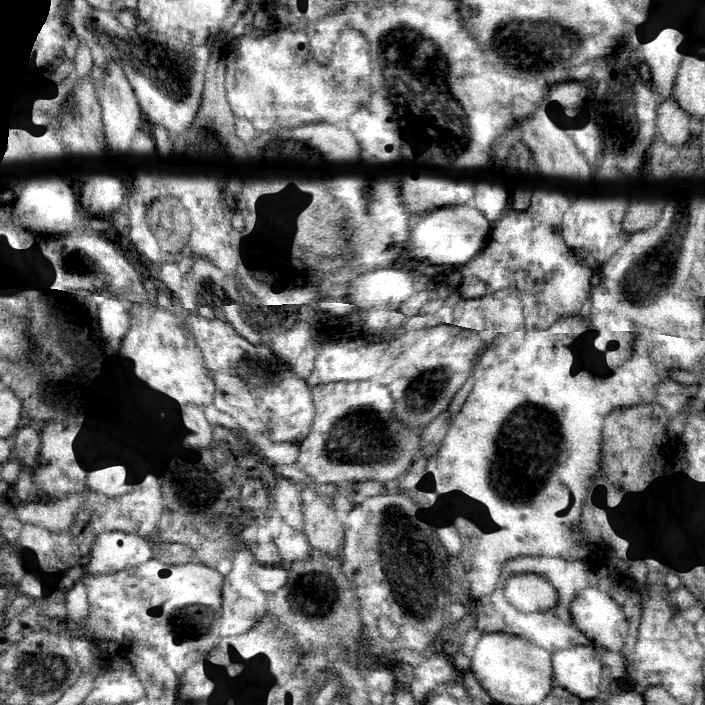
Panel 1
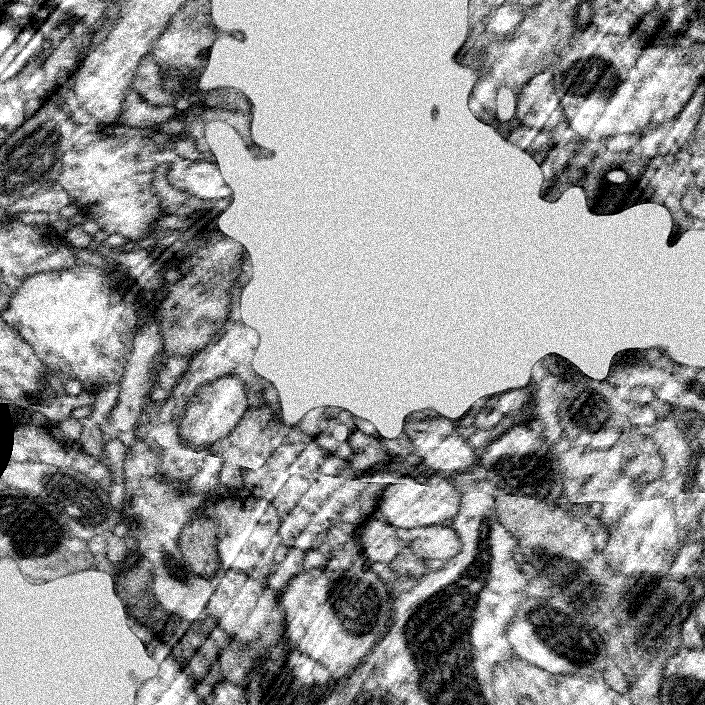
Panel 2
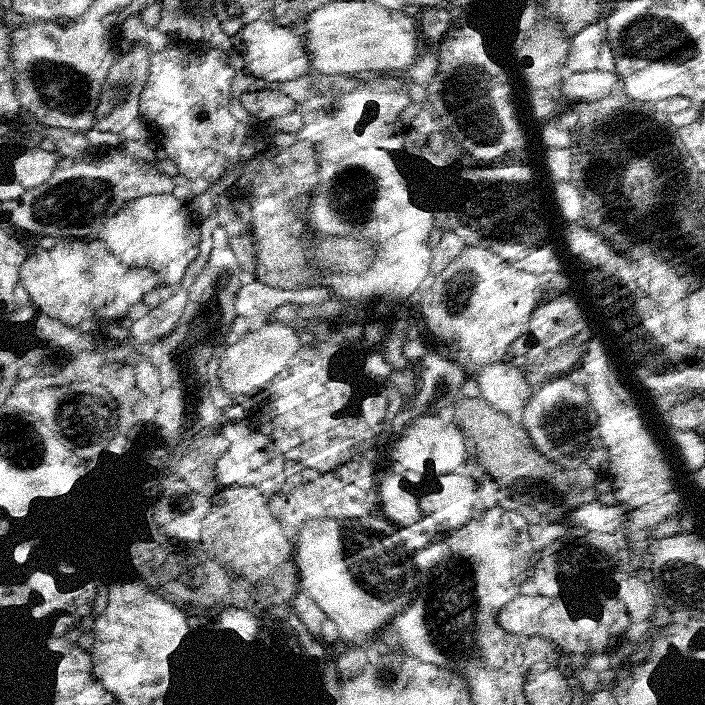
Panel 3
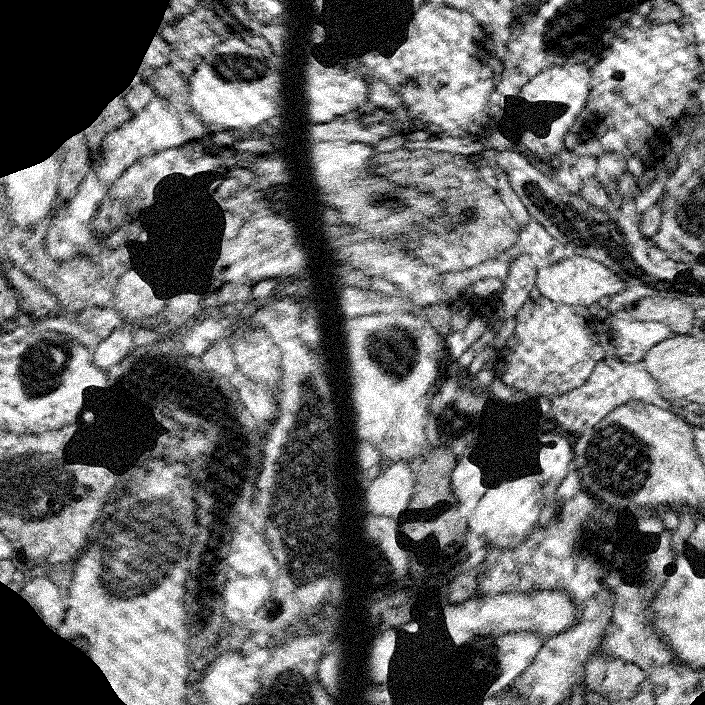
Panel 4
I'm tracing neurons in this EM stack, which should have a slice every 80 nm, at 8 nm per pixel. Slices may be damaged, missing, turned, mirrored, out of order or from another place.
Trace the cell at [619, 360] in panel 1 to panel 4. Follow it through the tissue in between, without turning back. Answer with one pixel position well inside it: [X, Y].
[580, 282]

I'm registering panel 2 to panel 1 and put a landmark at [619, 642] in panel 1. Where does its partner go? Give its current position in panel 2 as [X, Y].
[171, 163]

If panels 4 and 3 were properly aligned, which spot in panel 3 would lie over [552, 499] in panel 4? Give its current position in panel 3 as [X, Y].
[436, 538]

